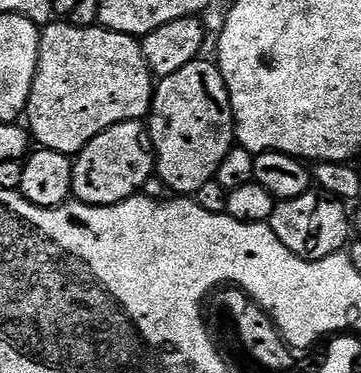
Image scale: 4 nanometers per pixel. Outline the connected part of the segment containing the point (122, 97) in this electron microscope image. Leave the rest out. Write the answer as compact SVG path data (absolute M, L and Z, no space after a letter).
M51 22L41 29L40 35L38 69L24 113L28 131L38 148L56 150L73 158L104 130L120 122L145 121L149 117L156 80L135 37L113 32L111 28L81 28L69 22Z

